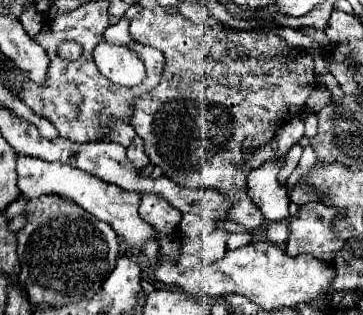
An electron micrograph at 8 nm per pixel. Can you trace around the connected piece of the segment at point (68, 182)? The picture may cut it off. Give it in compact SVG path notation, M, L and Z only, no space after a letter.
M18 154L16 164L18 164L16 166L18 188L28 200L40 198L44 194L54 194L64 200L70 200L70 202L78 204L80 208L84 208L86 212L90 212L92 216L96 216L98 220L108 222L114 228L114 232L120 238L124 238L126 246L132 250L140 250L148 238L156 236L156 230L138 216L136 202L140 202L140 198L136 198L136 194L128 194L128 190L122 190L114 184L106 184L100 178L92 178L90 174L84 174L62 162L46 162L46 160L34 158L34 156Z

